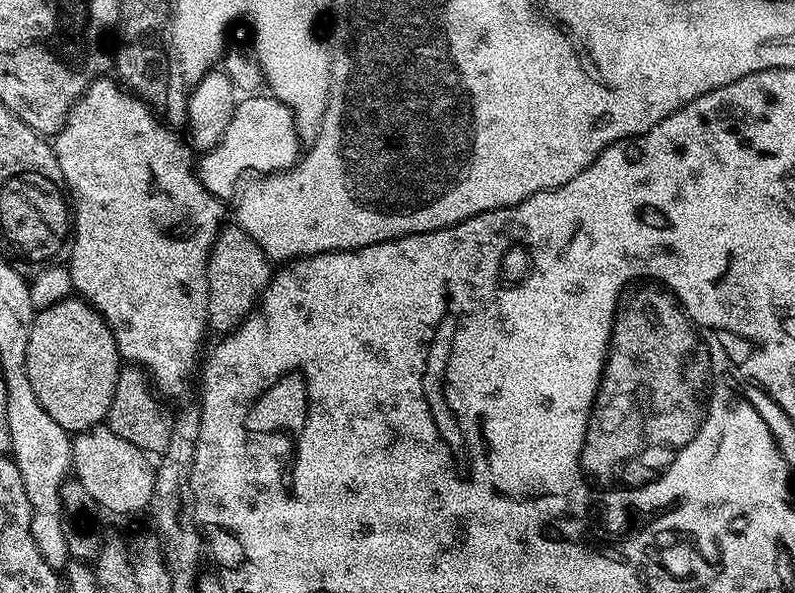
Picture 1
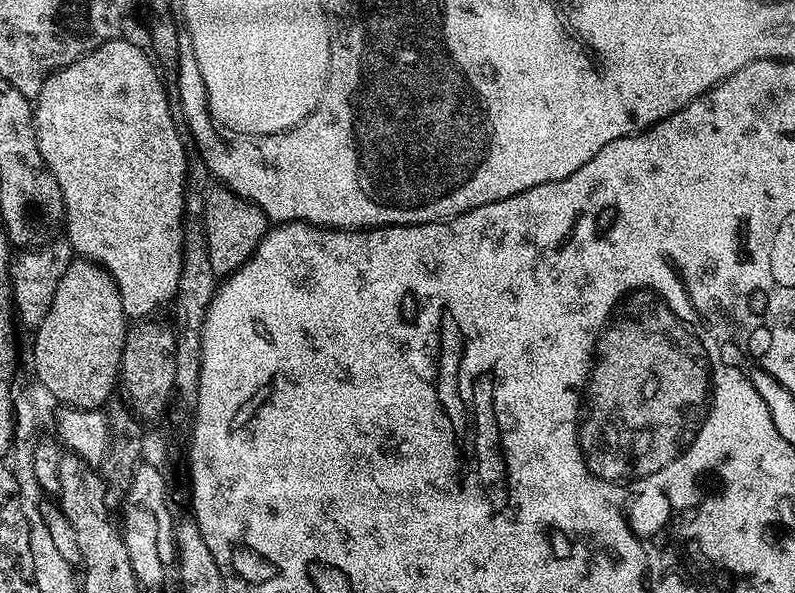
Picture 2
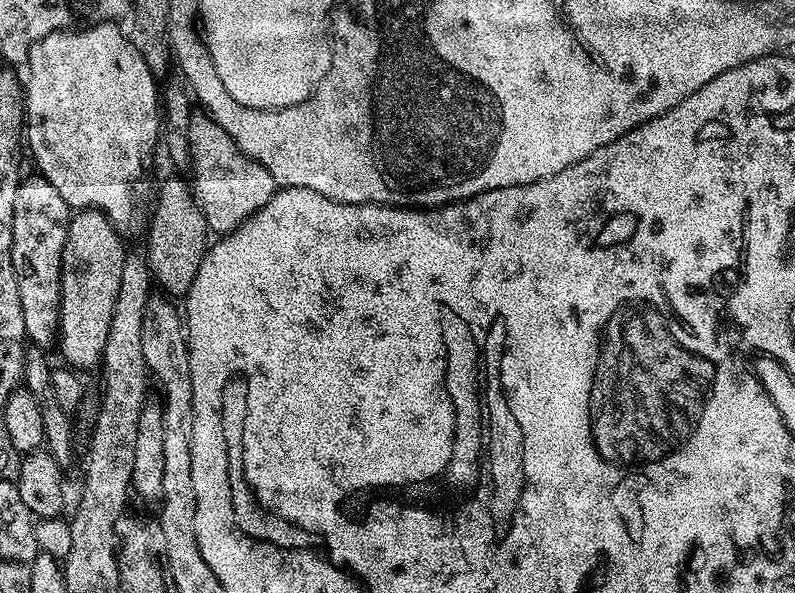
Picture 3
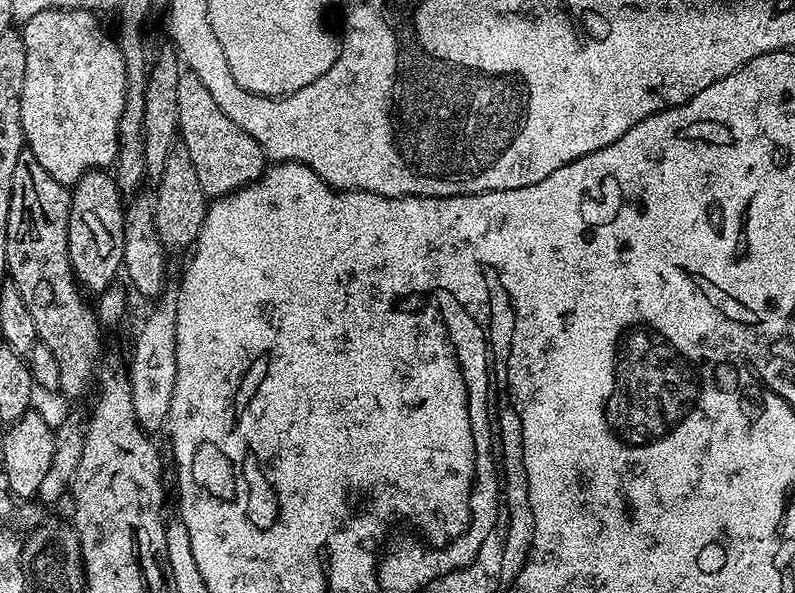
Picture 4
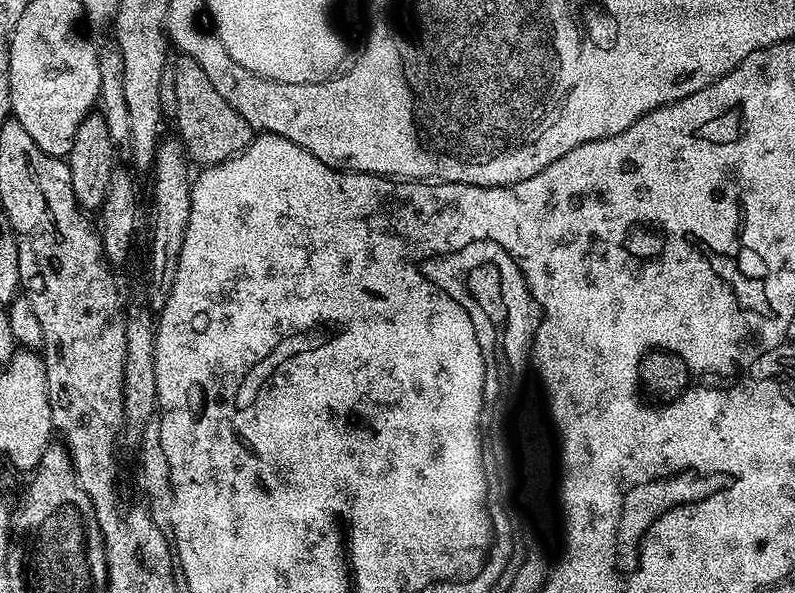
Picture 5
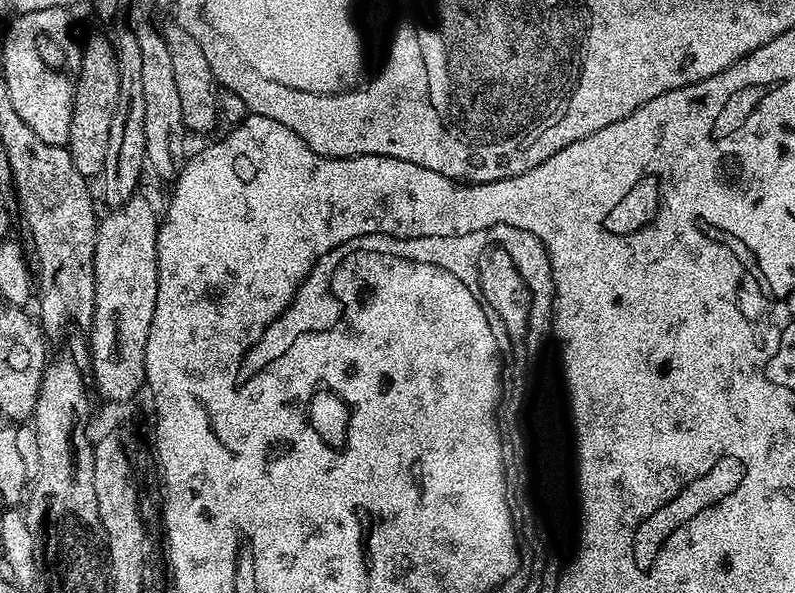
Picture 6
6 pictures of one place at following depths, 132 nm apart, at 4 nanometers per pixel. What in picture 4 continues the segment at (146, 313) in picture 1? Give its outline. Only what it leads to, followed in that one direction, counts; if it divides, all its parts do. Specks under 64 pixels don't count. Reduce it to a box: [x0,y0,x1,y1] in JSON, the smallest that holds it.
[20,8,126,186]

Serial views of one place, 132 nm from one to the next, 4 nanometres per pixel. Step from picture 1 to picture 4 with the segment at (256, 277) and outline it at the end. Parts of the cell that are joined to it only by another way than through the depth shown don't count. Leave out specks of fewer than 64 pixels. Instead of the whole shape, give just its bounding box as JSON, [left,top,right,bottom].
[178,70,266,198]

